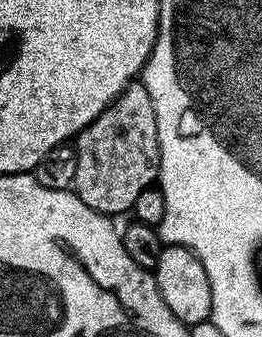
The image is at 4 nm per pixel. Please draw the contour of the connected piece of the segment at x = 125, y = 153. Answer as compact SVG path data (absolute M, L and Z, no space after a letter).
M140 81L130 82L90 126L76 135L75 145L79 164L72 189L79 200L100 214L118 216L124 210L132 211L139 194L158 181L161 168L155 108L147 88Z

